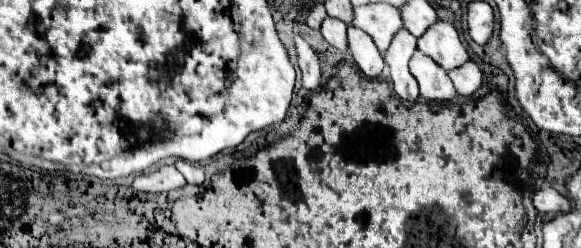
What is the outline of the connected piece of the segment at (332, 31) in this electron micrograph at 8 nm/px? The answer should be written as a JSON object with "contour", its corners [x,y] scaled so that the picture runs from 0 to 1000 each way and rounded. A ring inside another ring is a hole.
{"contour":[[[559,73],[556,97],[552,97],[552,137],[580,202],[587,202],[587,210],[597,210],[601,202],[597,194],[597,97],[590,97],[587,81]]]}

